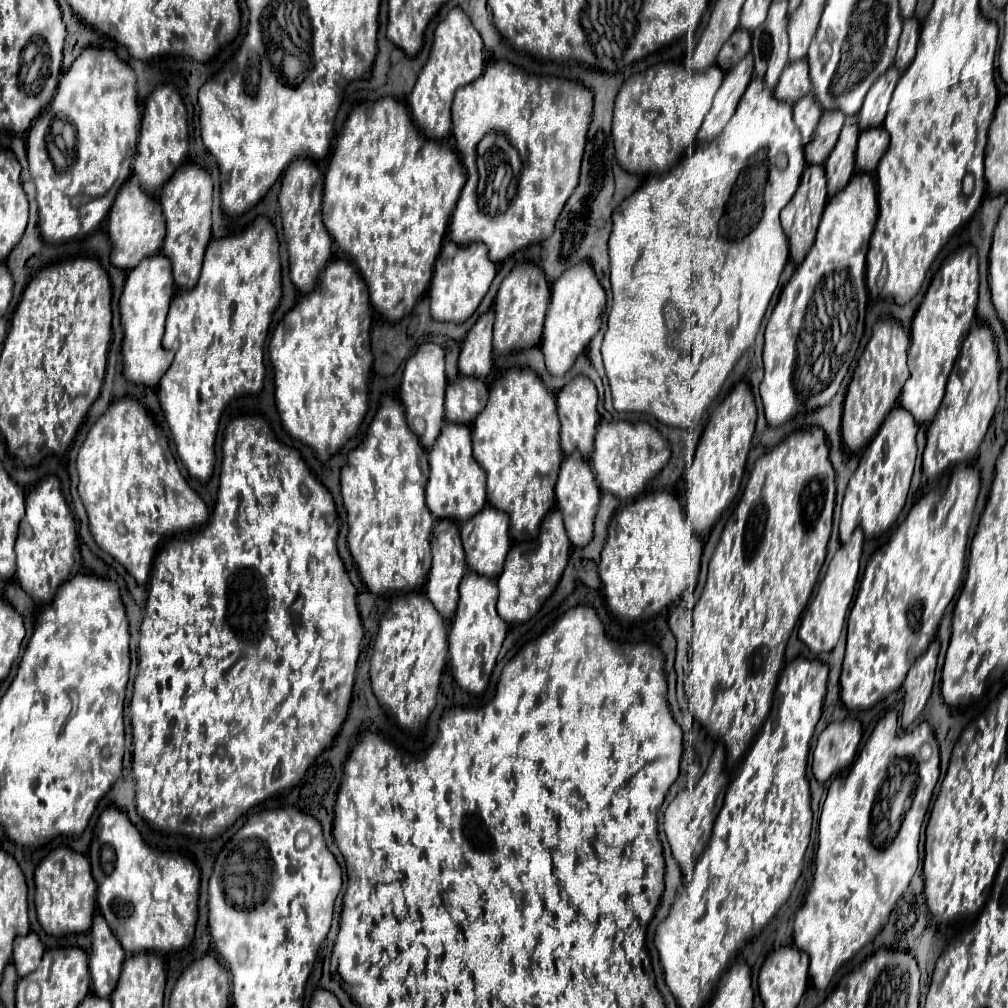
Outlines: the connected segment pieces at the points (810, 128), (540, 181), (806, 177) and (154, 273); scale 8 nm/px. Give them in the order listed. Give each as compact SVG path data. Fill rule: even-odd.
M807 93L801 101L797 101L793 105L793 119L795 119L795 123L803 135L803 145L809 143L809 139L811 139L811 135L819 123L821 113L823 113L823 109L817 103L813 93Z
M507 61L489 63L479 81L457 89L453 101L453 145L459 151L461 163L467 171L467 183L451 217L451 241L455 241L455 245L469 245L481 241L487 245L491 261L499 263L511 257L515 251L547 239L551 235L551 229L555 229L555 221L579 181L591 113L593 95L587 87L575 85L575 81L559 77L543 79L537 75L527 75L525 71L517 69ZM487 133L497 133L499 137L503 137L505 147L501 151L495 151L495 155L491 157L493 169L481 189L477 145Z
M809 165L801 177L801 185L795 191L793 199L787 203L787 207L781 213L781 223L783 229L789 237L789 249L791 249L791 259L799 265L805 255L809 253L811 245L815 243L815 233L821 221L821 213L827 203L827 179L825 179L825 169L823 165Z
M157 253L155 257L145 257L135 269L127 273L125 289L119 301L121 325L123 325L123 375L135 383L145 387L157 387L159 377L171 365L173 355L169 355L161 347L161 337L165 331L165 317L169 311L171 297L175 293L173 277L171 277L171 261Z

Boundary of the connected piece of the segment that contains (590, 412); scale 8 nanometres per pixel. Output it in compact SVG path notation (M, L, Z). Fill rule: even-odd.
M575 377L567 387L563 387L557 393L557 413L559 413L559 421L561 421L561 449L565 455L573 455L579 453L583 457L583 461L589 459L591 449L593 449L593 439L595 439L595 431L599 425L599 413L597 413L597 389L593 385L593 381L589 377Z

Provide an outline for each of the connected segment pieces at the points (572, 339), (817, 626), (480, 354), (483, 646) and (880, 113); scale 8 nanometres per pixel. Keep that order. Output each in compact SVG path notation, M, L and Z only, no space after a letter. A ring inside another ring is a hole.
M579 263L553 283L551 303L547 309L545 323L543 323L545 329L543 329L543 339L541 339L545 365L553 377L563 377L571 369L575 359L585 351L591 337L599 331L603 311L605 311L605 291L599 285L591 265Z
M855 529L855 533L851 535L851 541L841 545L839 551L835 553L827 575L823 577L821 585L819 585L819 593L811 599L807 611L803 613L801 625L799 625L799 639L813 651L813 653L823 653L823 651L831 651L843 631L845 625L845 615L849 609L849 603L853 599L853 591L855 591L855 583L857 583L857 575L859 575L859 561L861 561L861 551L863 551L863 531Z
M489 309L467 333L461 355L459 355L459 373L465 377L487 377L493 365L493 347L491 347L491 333L493 333L493 319L495 313Z
M467 571L459 585L459 607L451 621L448 635L449 666L457 685L475 695L483 695L487 691L497 653L501 643L507 635L507 623L497 615L495 601L497 601L497 585L495 579L479 577L473 571Z
M889 67L867 91L863 107L859 111L859 129L871 129L875 125L883 125L885 115L887 115L887 107L893 95L893 89L899 81L901 73L895 67Z

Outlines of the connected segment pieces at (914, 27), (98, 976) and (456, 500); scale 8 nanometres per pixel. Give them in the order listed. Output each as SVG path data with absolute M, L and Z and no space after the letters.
M915 17L905 19L903 21L903 33L899 39L899 51L895 57L895 67L899 71L905 71L911 65L915 51L917 51L917 39L919 39L919 21Z
M95 913L91 937L93 937L93 949L89 957L89 971L93 979L93 991L97 997L111 997L115 985L119 983L125 951L119 945L119 941L115 941L115 935L111 933L101 913Z
M445 421L437 443L429 451L429 483L427 483L427 505L433 517L453 519L457 523L479 513L487 503L485 473L473 459L471 451L471 429L467 425L455 425Z

